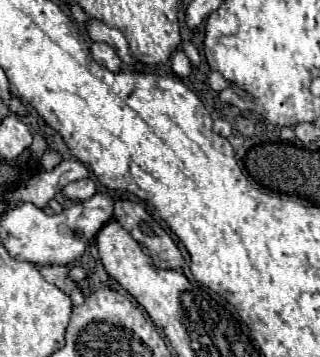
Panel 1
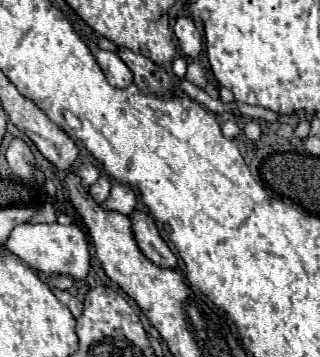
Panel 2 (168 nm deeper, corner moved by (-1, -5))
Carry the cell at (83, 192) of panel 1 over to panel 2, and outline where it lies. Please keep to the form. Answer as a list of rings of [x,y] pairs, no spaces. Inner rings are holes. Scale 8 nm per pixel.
[[[106,176],[98,178],[98,182],[88,188],[88,194],[94,198],[96,204],[102,204],[108,198],[108,192],[110,192],[110,180]]]

